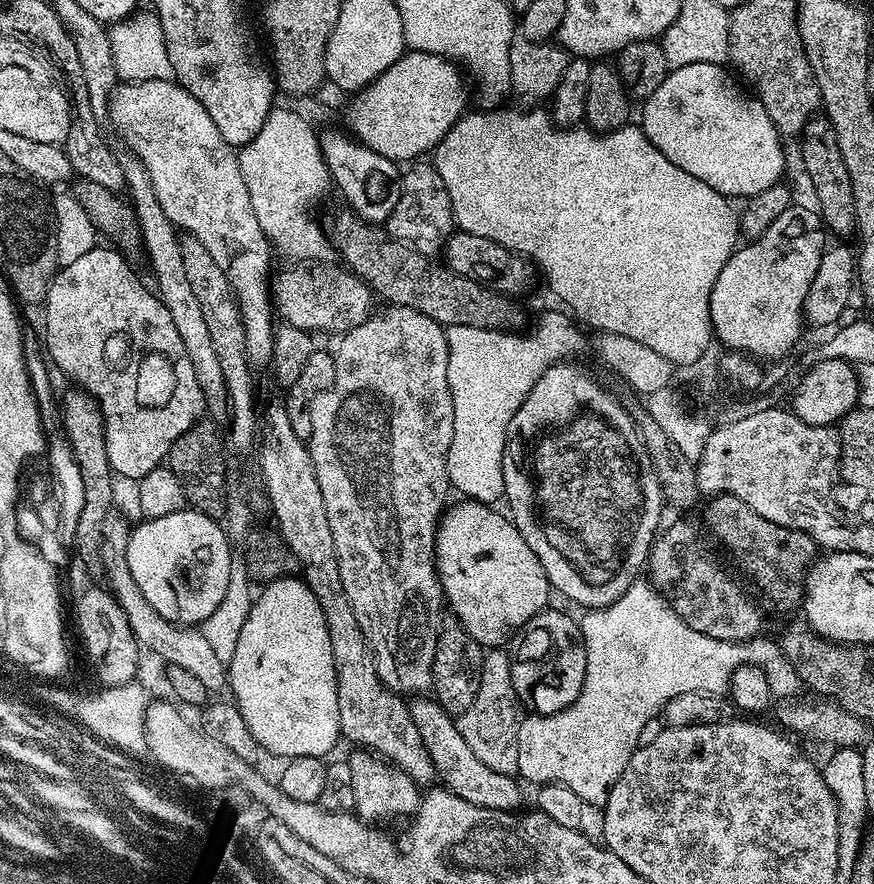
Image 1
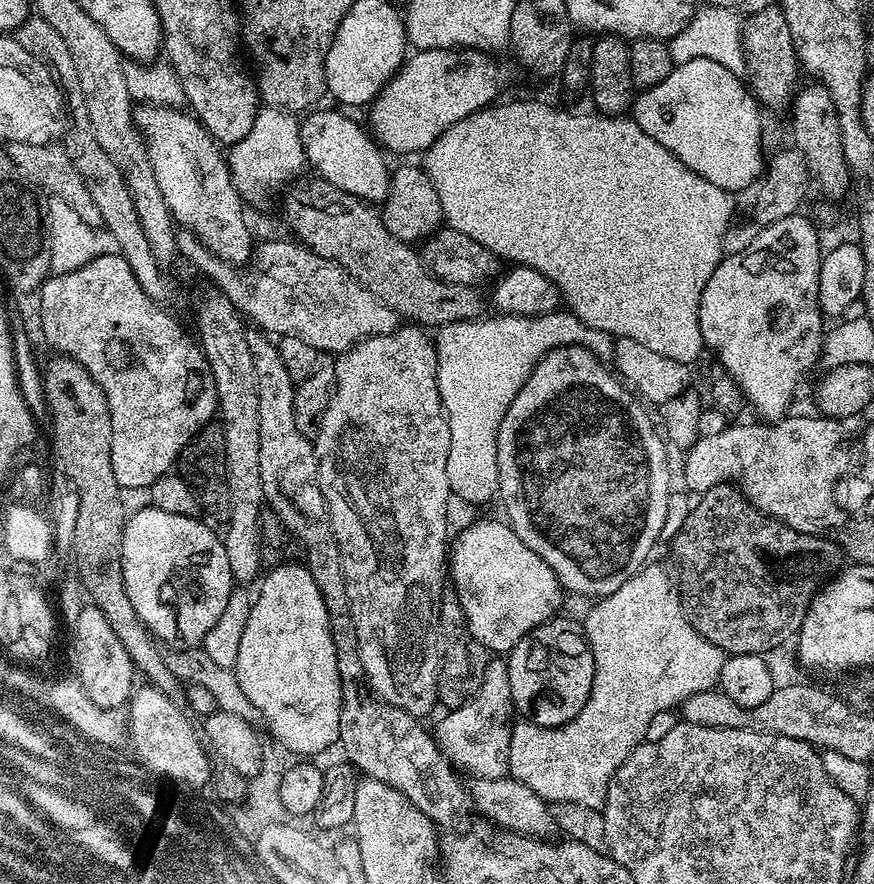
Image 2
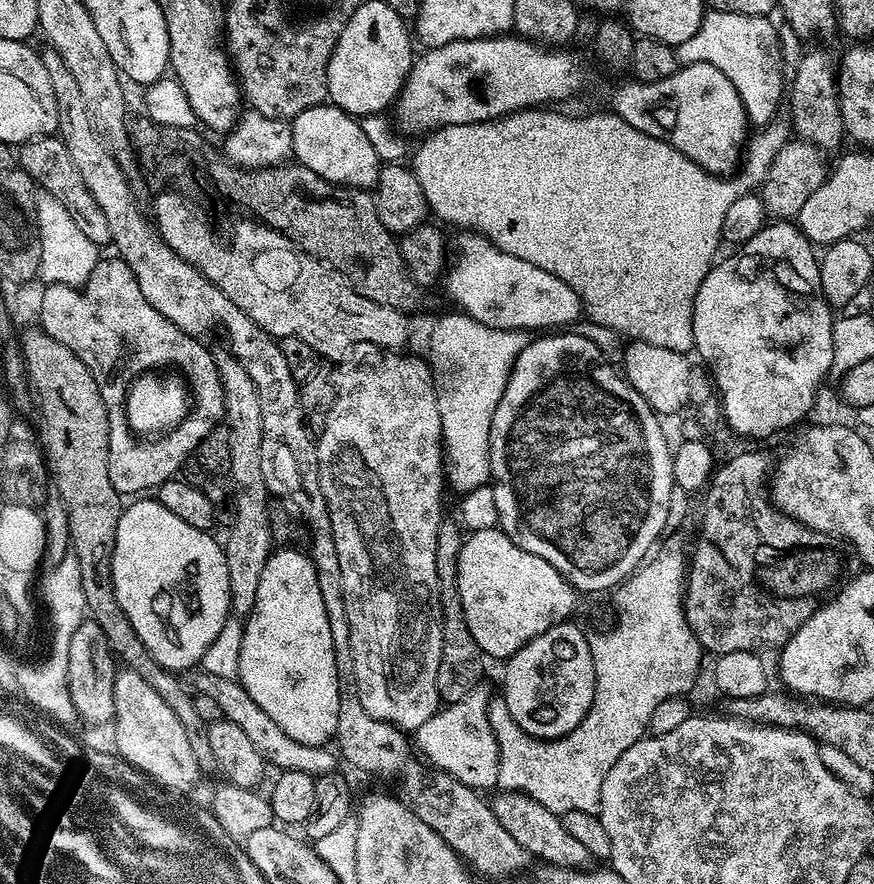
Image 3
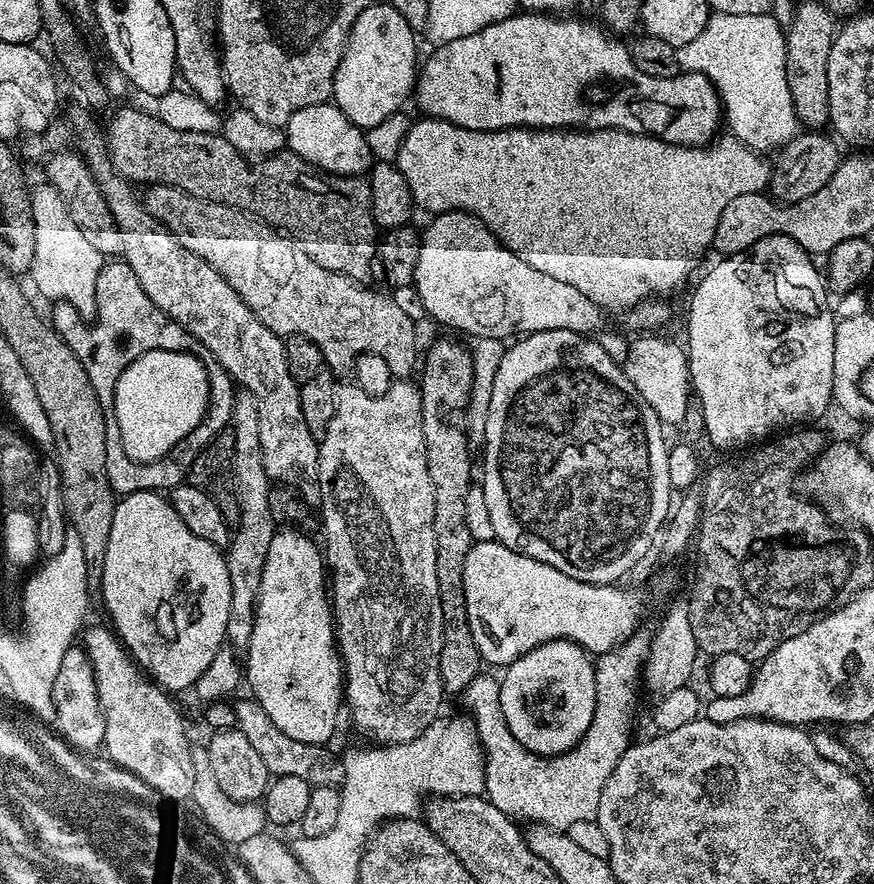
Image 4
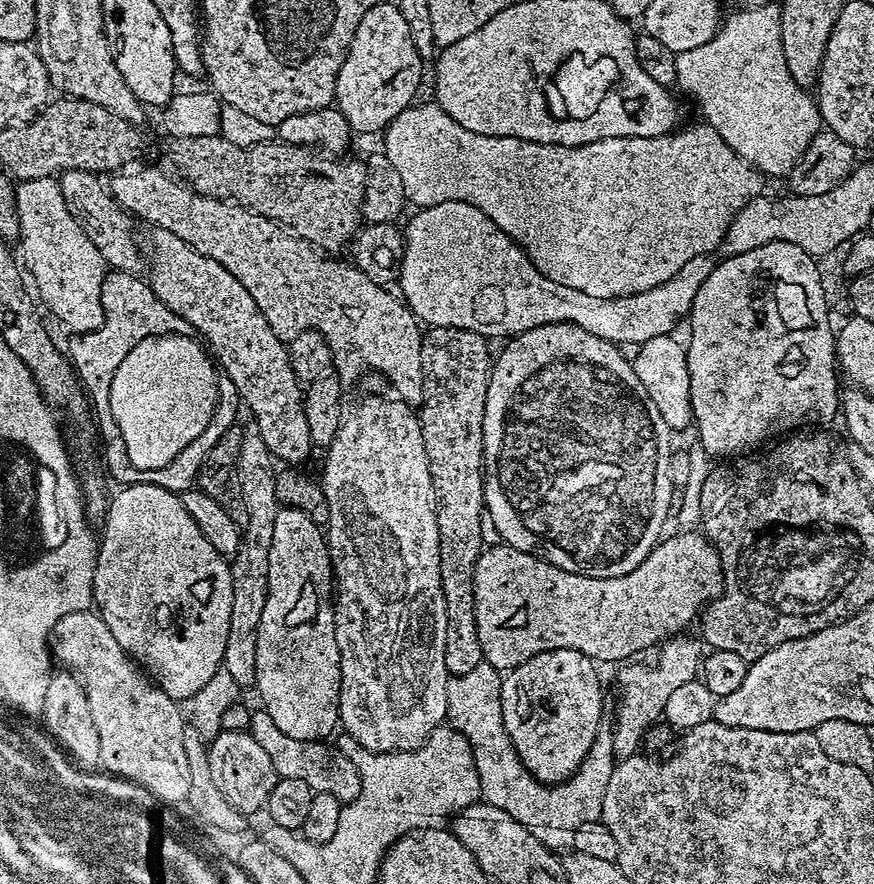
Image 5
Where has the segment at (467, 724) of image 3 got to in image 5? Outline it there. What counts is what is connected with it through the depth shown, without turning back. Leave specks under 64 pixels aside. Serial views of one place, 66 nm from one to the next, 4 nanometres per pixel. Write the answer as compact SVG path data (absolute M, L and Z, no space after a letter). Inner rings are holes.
M451 726L436 728L422 744L409 752L371 752L347 734L337 735L335 740L335 747L356 768L360 779L358 794L341 807L340 816L344 822L354 824L352 830L356 828L356 834L368 836L370 842L374 840L374 846L391 847L393 841L399 840L407 832L417 831L418 824L412 820L440 820L443 816L448 818L481 799L480 779L472 757L472 747L468 745L466 737Z

